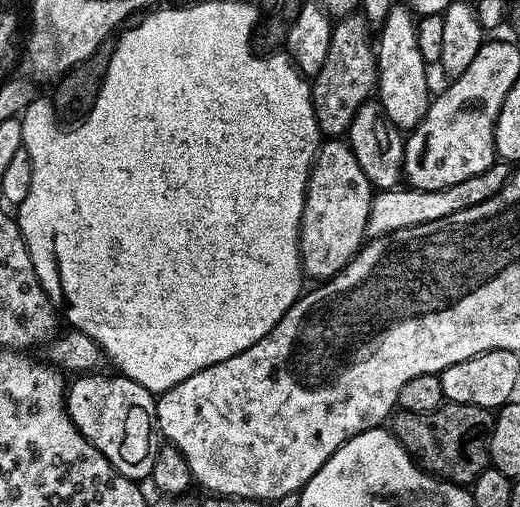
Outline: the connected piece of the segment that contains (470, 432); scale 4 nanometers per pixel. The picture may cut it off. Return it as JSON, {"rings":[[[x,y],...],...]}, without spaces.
{"rings":[[[442,403],[435,411],[426,413],[394,412],[391,432],[426,473],[440,477],[442,481],[469,487],[483,470],[490,468],[493,419],[494,414],[483,407]]]}

